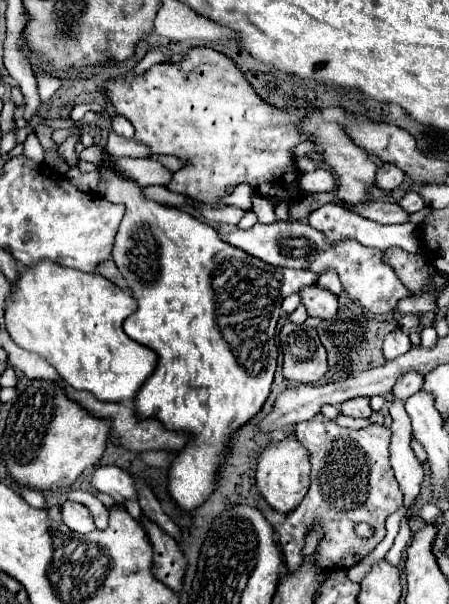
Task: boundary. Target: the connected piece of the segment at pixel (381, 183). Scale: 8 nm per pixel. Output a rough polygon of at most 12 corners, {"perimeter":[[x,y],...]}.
{"perimeter":[[384,163],[376,173],[376,187],[392,191],[404,173]]}

